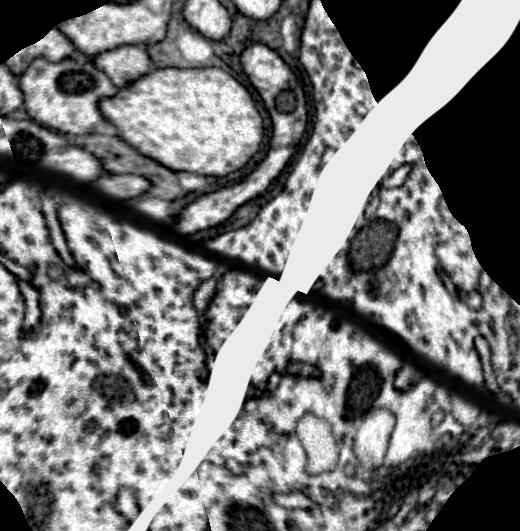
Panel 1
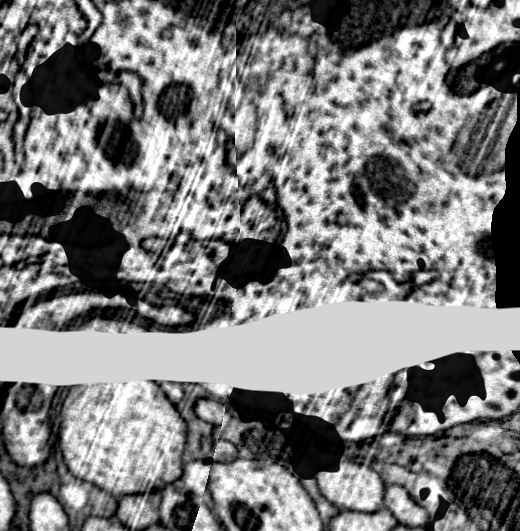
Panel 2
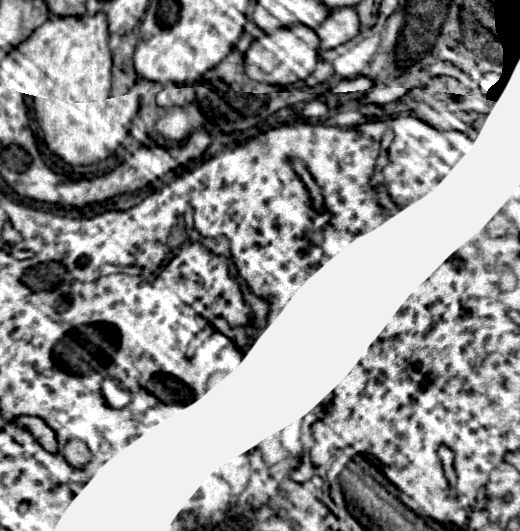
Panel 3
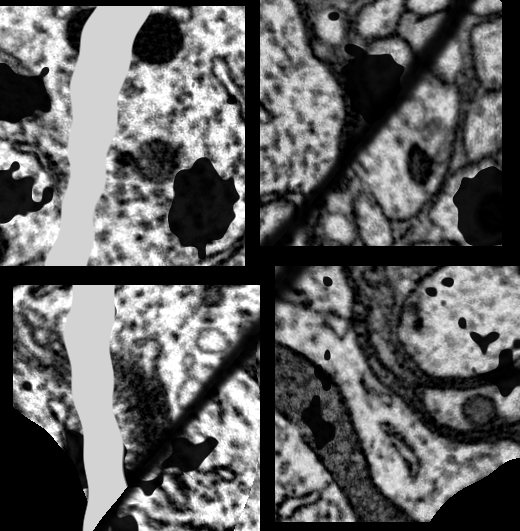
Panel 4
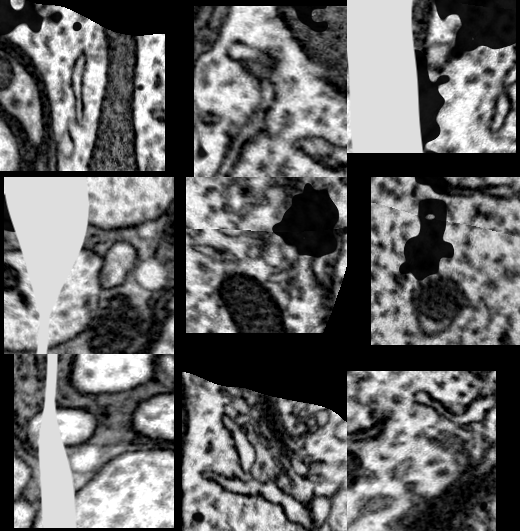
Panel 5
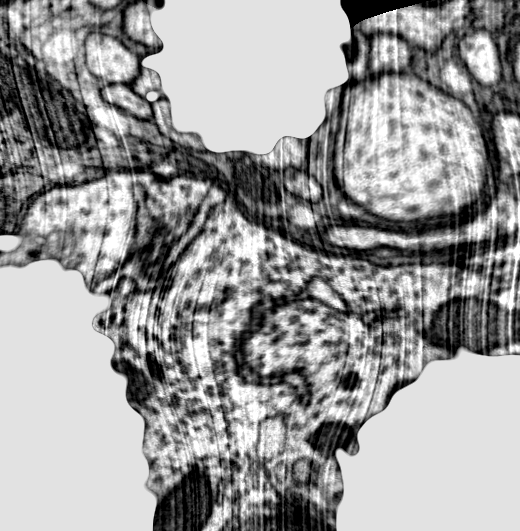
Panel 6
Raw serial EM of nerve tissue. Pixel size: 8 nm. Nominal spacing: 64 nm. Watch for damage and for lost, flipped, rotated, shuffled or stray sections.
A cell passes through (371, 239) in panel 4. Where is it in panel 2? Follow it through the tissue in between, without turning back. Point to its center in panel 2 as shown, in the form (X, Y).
(215, 413)

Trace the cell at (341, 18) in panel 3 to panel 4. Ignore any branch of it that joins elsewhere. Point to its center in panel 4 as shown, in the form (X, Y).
(377, 19)

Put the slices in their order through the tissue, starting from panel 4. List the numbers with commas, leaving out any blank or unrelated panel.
4, 5, 2, 6, 1, 3

